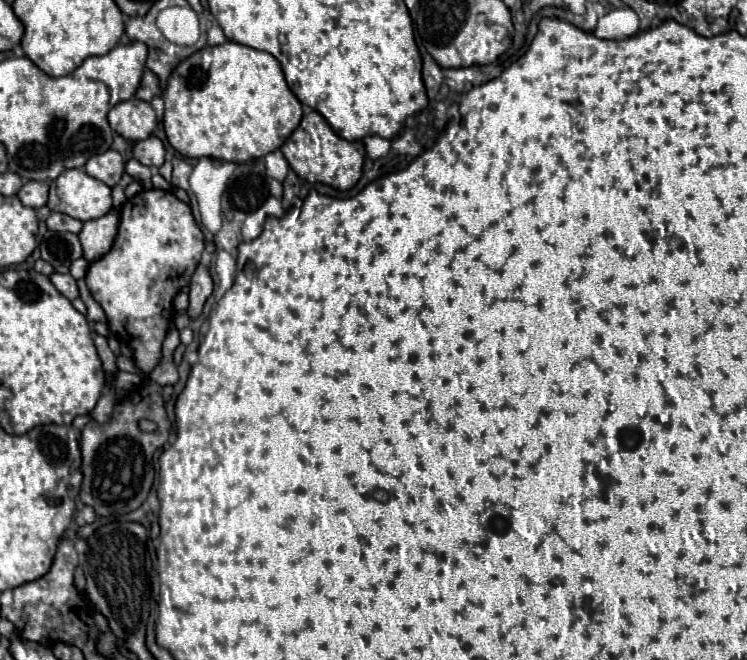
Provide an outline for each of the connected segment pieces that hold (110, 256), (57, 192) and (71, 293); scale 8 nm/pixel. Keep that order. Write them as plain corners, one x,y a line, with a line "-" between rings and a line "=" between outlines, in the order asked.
142,190
120,208
118,236
112,248
94,260
86,284
106,312
108,328
132,348
136,366
150,374
162,358
162,342
174,318
172,300
190,284
204,250
204,234
188,204
168,190
=
82,168
66,170
50,184
48,208
68,214
80,222
100,218
112,210
110,188
88,176
=
50,274
50,282
56,286
56,290
68,298
68,300
74,300
78,298
78,288
76,288
76,280
70,276
70,274

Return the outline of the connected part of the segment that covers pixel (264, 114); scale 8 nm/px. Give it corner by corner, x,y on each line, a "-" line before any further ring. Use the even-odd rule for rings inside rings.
238,42
206,46
172,70
164,88
164,130
168,142
186,158
216,158
224,162
248,162
278,150
302,118
302,104
290,92
280,62
268,54

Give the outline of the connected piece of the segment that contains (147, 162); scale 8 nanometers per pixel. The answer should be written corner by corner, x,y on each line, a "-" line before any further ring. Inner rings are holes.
156,136
140,140
134,146
134,158
144,166
160,168
164,164
164,146

